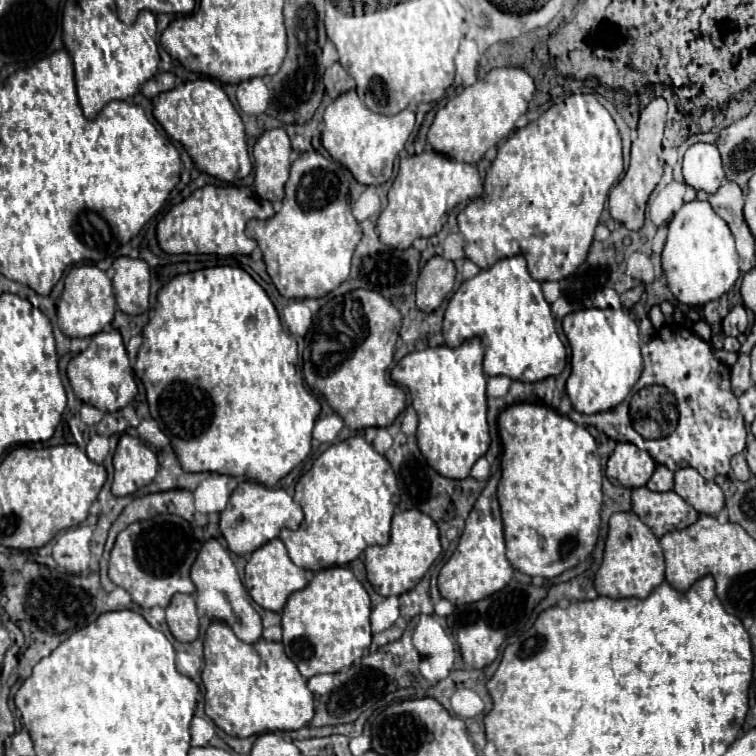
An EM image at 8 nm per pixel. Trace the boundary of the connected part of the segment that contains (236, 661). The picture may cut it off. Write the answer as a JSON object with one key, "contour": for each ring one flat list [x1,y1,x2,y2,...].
{"contour":[[214,621,206,629,203,643,206,665,201,673,205,687,205,714,228,735,232,737,252,737,268,731,294,731,308,725,314,717,314,695,300,675,298,667,284,655,284,645,276,641,258,639,256,643,240,641,234,631,220,621]]}

